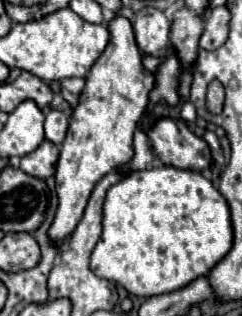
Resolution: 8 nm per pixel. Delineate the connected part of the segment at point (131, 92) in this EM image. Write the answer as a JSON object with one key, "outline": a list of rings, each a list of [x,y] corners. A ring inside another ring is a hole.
{"outline":[[[115,16],[107,24],[111,40],[85,78],[85,88],[79,94],[79,104],[69,118],[67,138],[61,144],[57,162],[57,212],[47,232],[53,246],[61,246],[79,224],[93,186],[115,168],[127,166],[133,158],[133,134],[137,122],[147,106],[149,88],[153,88],[153,74],[145,70],[143,58],[135,44],[131,22]]]}

